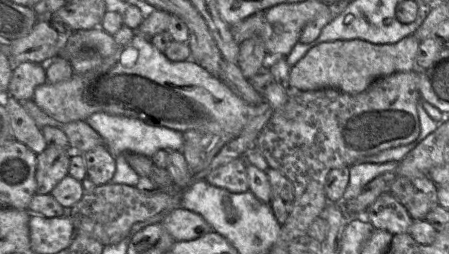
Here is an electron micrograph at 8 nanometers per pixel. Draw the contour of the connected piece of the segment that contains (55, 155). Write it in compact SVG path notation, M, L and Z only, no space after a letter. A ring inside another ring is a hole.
M47 146L37 154L36 193L50 194L53 188L68 174L71 150Z

